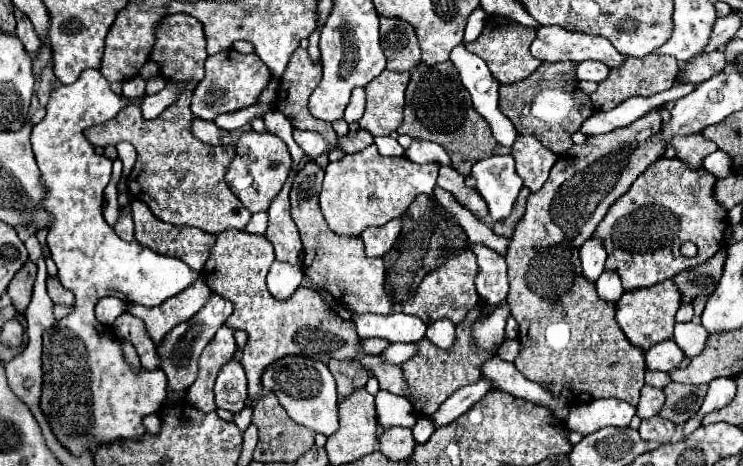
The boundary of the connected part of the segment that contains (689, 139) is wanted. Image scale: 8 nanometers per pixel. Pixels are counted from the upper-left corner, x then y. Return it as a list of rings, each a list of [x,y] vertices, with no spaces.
[[[701,133],[687,135],[687,137],[675,137],[675,141],[671,141],[671,147],[677,151],[677,159],[683,161],[691,169],[701,169],[703,159],[717,149]]]

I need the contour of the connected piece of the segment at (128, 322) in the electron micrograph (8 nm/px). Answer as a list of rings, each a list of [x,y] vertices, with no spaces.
[[[121,313],[113,323],[113,331],[115,331],[117,337],[123,337],[123,339],[127,339],[135,345],[135,349],[141,357],[141,365],[147,371],[159,369],[159,353],[155,351],[155,345],[149,339],[141,319],[133,317],[131,313]]]

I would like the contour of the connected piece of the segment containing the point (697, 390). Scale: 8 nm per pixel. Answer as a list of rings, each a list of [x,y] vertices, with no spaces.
[[[669,383],[665,387],[665,407],[661,409],[661,417],[673,421],[675,425],[689,421],[703,405],[709,385],[683,385],[683,383]]]

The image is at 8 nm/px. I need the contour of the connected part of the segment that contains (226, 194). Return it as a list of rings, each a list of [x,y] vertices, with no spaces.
[[[191,87],[153,121],[145,121],[142,117],[143,99],[144,96],[131,99],[132,104],[117,113],[115,119],[89,127],[85,131],[89,143],[95,147],[106,147],[117,145],[119,141],[129,141],[137,149],[137,163],[127,177],[127,189],[135,199],[145,201],[157,219],[171,225],[197,227],[205,233],[219,233],[229,227],[245,229],[251,213],[223,181],[225,169],[235,157],[235,149],[211,147],[191,135]]]

